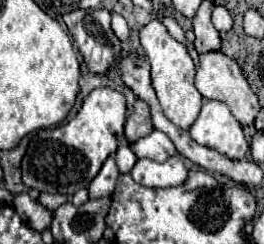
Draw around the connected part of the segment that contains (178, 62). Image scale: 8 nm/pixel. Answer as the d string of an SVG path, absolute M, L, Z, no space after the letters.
M151 20L143 30L141 30L141 46L149 58L151 65L151 84L153 90L157 92L159 104L163 108L163 114L177 124L183 130L189 130L191 124L197 120L201 104L203 104L203 96L197 92L197 88L193 86L193 76L195 76L195 66L193 60L187 54L187 48L173 40L167 32L167 28L159 22L159 20Z

